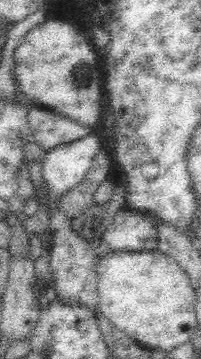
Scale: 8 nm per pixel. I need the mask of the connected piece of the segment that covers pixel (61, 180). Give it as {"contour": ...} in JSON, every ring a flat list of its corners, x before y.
{"contour":[[90,133,82,139,45,150,39,168,50,193,61,197,79,184,88,173,99,147,98,137]]}

